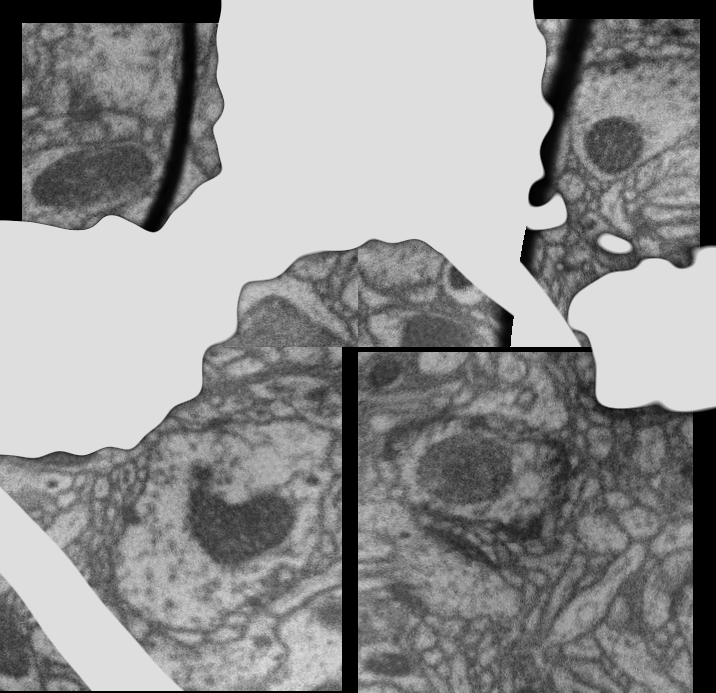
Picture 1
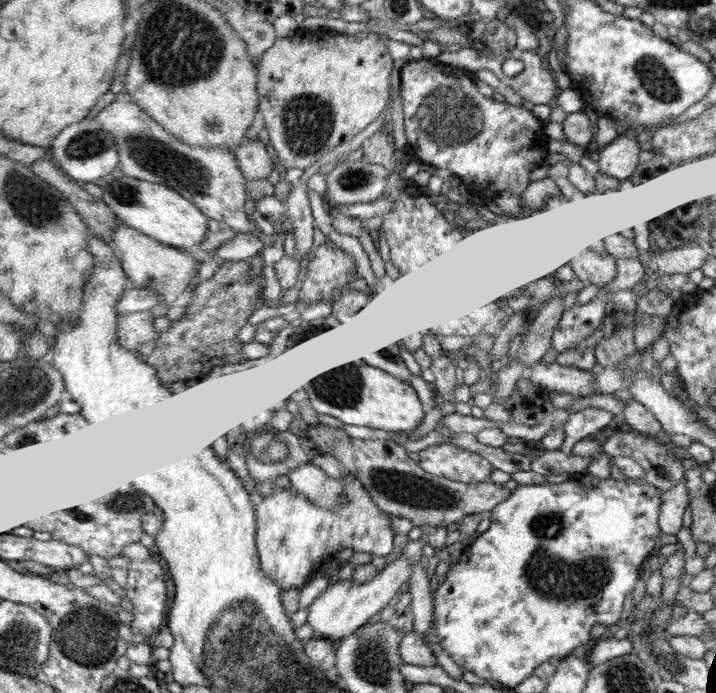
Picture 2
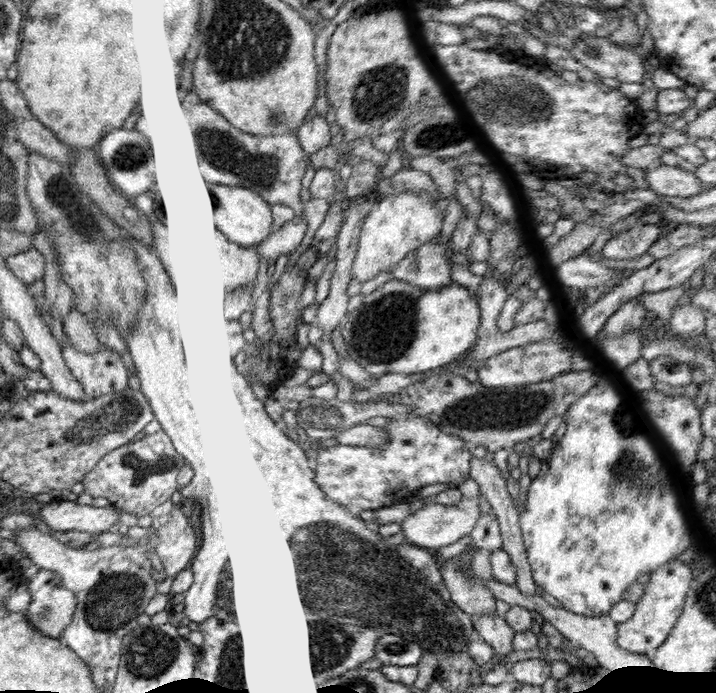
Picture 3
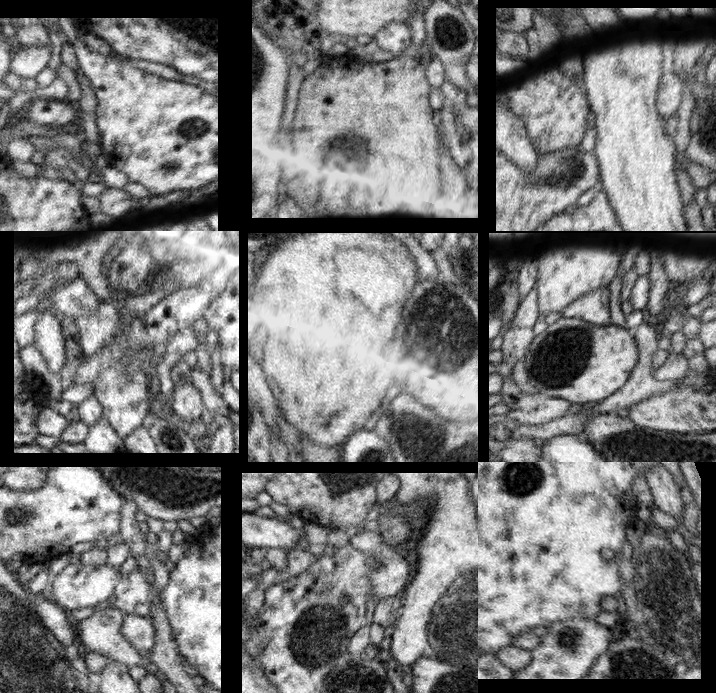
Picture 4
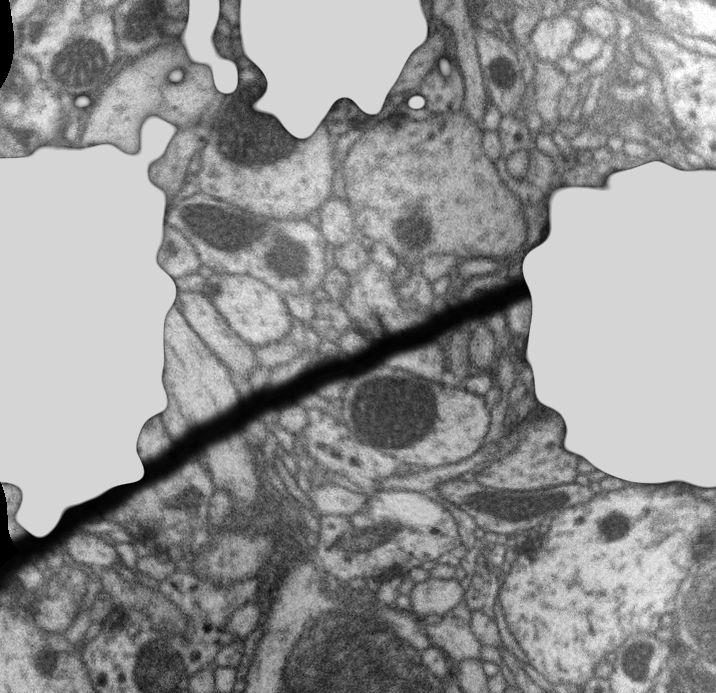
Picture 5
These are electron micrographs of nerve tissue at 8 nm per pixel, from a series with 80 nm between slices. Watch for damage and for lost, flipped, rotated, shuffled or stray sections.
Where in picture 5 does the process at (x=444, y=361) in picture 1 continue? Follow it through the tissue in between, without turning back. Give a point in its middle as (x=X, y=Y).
(x=552, y=39)

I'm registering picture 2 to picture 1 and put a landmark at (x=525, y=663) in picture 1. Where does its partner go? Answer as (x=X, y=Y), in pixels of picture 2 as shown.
(x=516, y=380)

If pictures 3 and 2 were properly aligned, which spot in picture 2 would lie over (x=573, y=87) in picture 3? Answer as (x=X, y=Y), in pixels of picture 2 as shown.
(x=495, y=105)

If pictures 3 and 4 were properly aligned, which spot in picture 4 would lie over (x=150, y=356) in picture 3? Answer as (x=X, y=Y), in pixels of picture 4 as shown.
(x=614, y=102)

